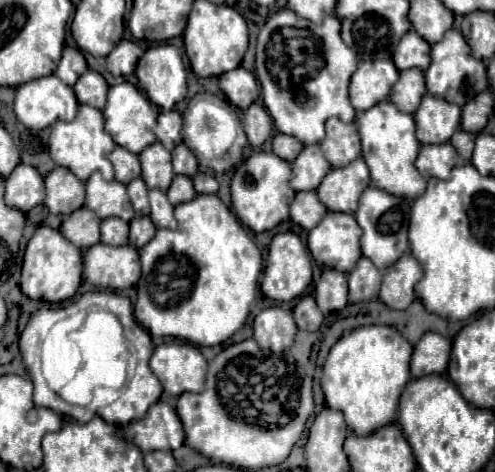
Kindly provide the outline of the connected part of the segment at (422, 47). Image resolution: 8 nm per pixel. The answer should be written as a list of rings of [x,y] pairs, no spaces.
[[[409,30],[399,46],[395,48],[393,54],[393,62],[399,70],[407,70],[407,68],[421,68],[427,70],[427,66],[431,64],[431,46],[419,38],[419,34],[415,34],[415,30]]]

